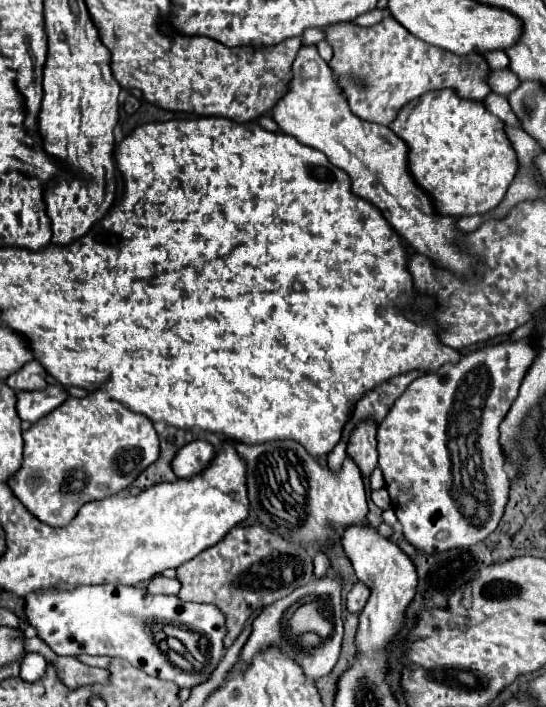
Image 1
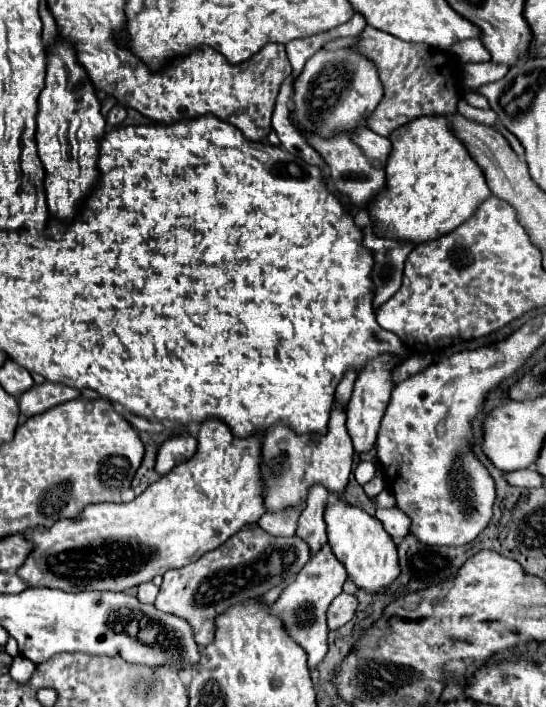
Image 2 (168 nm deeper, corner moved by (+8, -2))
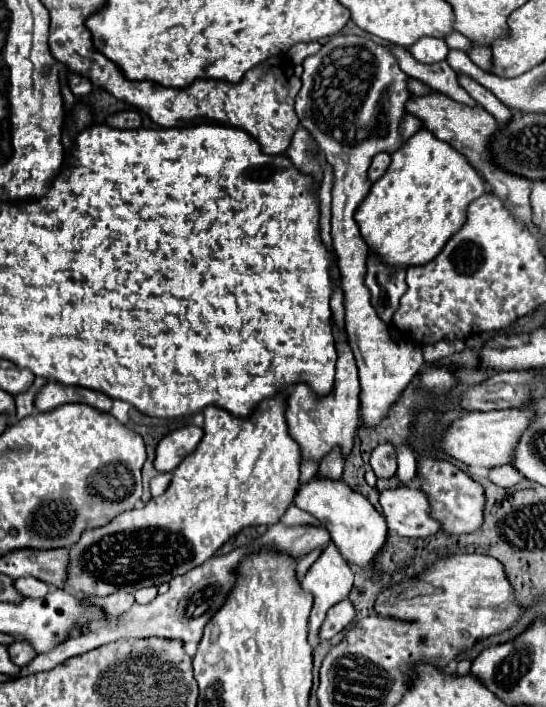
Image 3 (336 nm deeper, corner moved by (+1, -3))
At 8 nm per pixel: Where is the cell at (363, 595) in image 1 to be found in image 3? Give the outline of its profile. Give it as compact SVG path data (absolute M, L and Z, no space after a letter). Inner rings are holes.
M342 600L342 602L334 604L334 606L328 610L326 620L322 622L322 626L320 626L320 630L318 630L318 638L320 638L320 640L332 638L332 636L338 634L340 630L344 630L354 618L356 618L356 612L354 612L352 602Z

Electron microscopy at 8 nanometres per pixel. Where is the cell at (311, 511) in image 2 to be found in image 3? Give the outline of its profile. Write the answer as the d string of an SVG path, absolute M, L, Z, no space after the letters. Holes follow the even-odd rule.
M334 448L330 454L326 454L326 458L322 458L318 474L324 478L338 480L342 476L342 468L344 468L344 454L340 448Z

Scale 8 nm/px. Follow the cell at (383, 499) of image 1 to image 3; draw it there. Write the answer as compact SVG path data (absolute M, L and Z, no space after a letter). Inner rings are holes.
M390 442L376 446L370 454L370 466L378 478L392 478L396 474L396 448Z

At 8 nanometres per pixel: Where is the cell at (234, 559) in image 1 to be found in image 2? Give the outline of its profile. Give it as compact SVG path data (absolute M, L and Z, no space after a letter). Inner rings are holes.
M261 527L241 529L239 533L231 535L227 543L223 543L221 547L201 555L197 561L189 563L187 567L167 571L163 575L161 591L155 599L155 605L165 613L175 613L175 615L191 621L191 627L195 629L195 641L199 645L209 645L215 639L215 617L225 613L227 607L231 607L235 603L249 601L249 599L259 599L269 589L281 585L285 581L291 581L305 567L305 563L309 559L311 559L311 553L307 549L307 543L303 539L299 539L297 535L293 535L293 537L273 537L267 531L263 531Z

